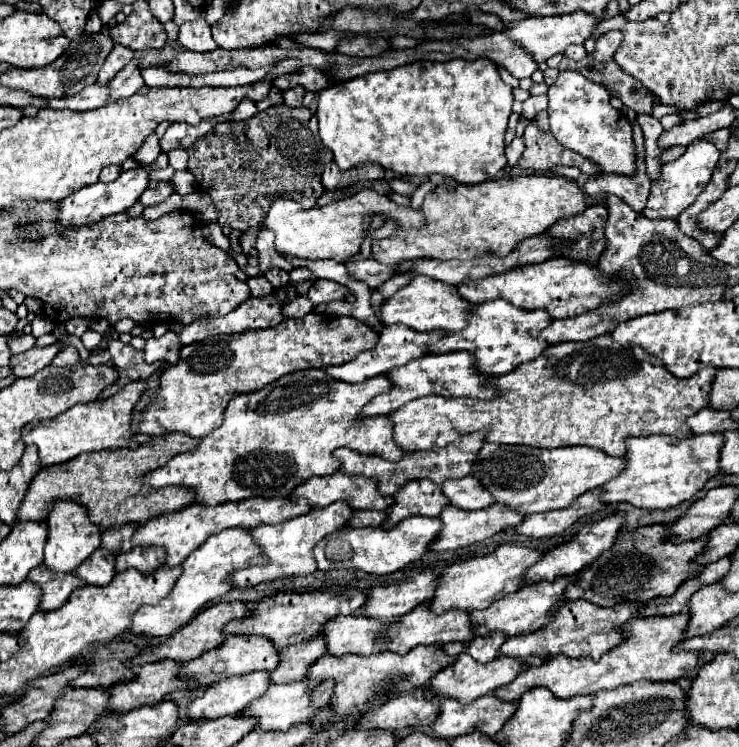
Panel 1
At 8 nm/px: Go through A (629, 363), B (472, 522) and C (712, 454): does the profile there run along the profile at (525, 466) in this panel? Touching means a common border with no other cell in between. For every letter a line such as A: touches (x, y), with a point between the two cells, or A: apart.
A: touches (579, 445)
B: touches (512, 507)
C: touches (619, 474)

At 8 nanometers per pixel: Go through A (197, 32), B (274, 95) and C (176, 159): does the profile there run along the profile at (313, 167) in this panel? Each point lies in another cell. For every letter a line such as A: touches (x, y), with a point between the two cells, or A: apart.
A: apart
B: touches (271, 106)
C: touches (188, 158)

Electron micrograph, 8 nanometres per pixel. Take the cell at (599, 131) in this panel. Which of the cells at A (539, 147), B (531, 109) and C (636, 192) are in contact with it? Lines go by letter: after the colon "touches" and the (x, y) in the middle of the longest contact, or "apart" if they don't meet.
A: touches (575, 152)
B: touches (547, 101)
C: touches (635, 162)

